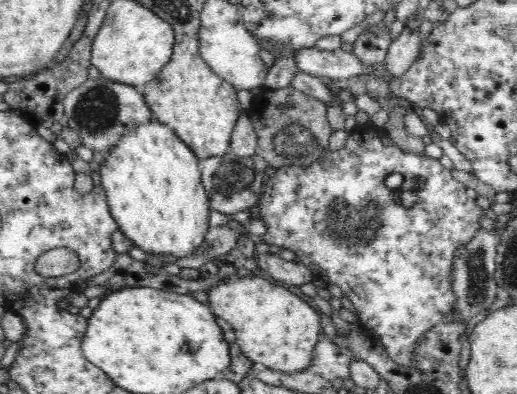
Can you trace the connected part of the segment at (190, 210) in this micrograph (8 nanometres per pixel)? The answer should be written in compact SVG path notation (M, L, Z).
M153 116L148 123L127 131L116 147L107 152L99 172L109 210L119 230L141 250L153 256L171 254L178 259L189 256L204 241L211 210L201 178L200 161L171 126Z

